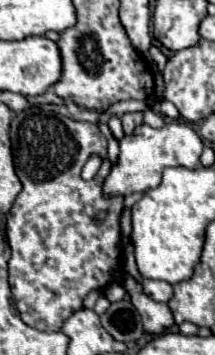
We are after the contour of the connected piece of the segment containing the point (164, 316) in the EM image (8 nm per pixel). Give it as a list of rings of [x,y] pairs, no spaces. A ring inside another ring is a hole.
[[[125,274],[121,284],[131,294],[131,304],[141,314],[145,332],[149,332],[149,334],[163,334],[169,328],[173,328],[175,320],[173,320],[173,314],[171,314],[171,310],[169,310],[169,306],[165,302],[155,302],[149,296],[145,296],[141,286],[129,274]]]

